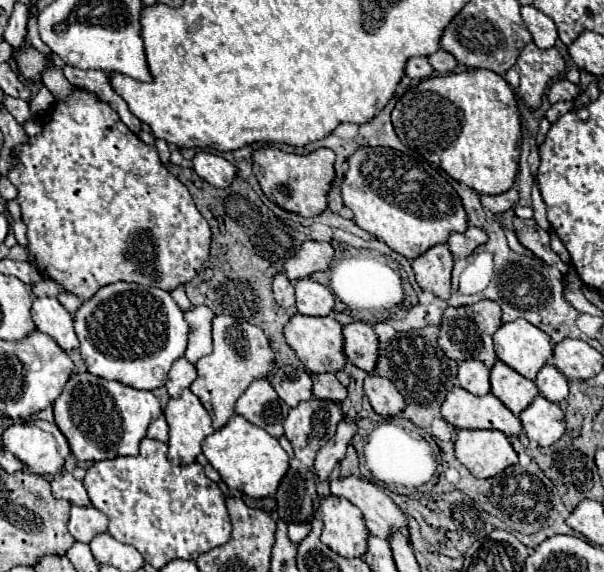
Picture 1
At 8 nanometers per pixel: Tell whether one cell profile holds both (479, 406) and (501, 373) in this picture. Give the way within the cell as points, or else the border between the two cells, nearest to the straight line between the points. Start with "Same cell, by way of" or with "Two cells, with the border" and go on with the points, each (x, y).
Two cells, with the border (491, 392), (514, 415), (519, 416)

